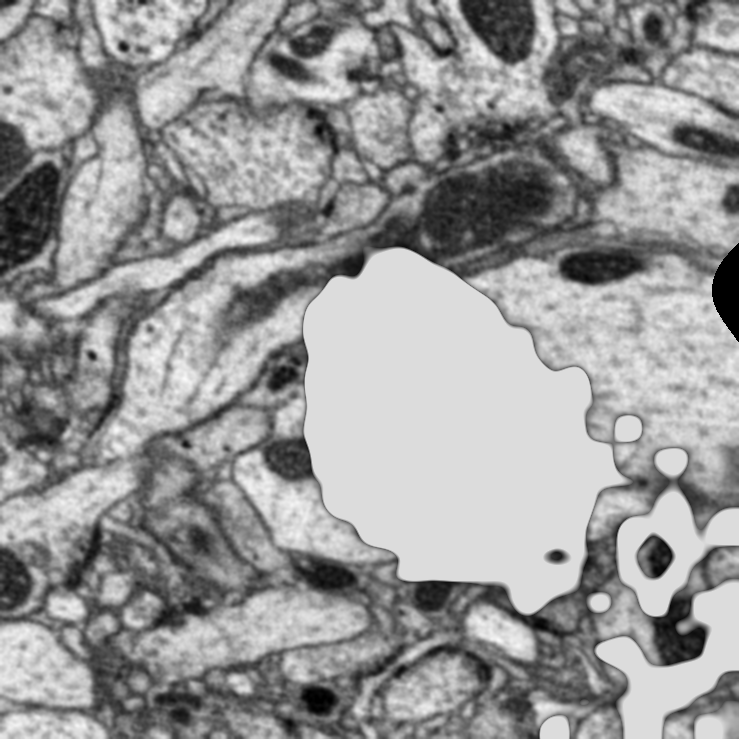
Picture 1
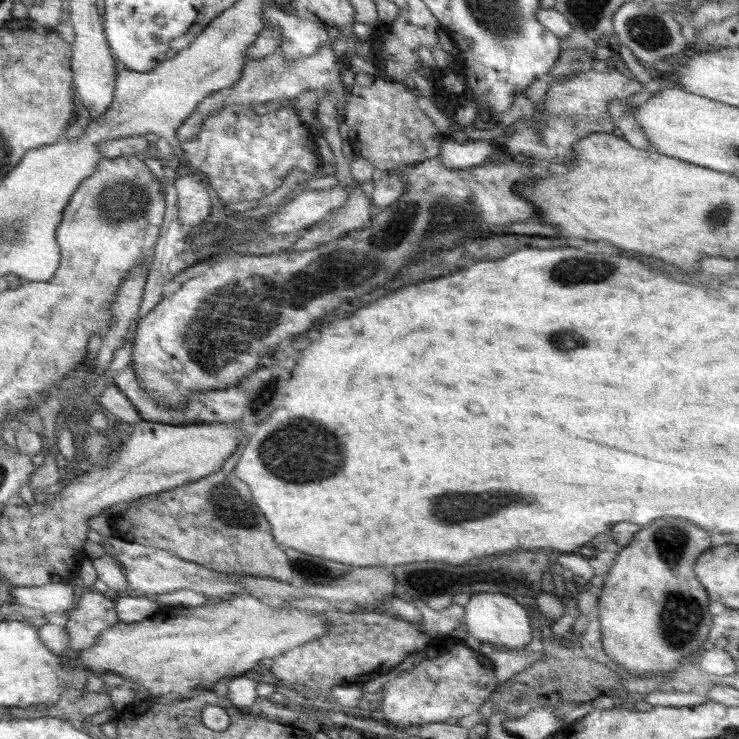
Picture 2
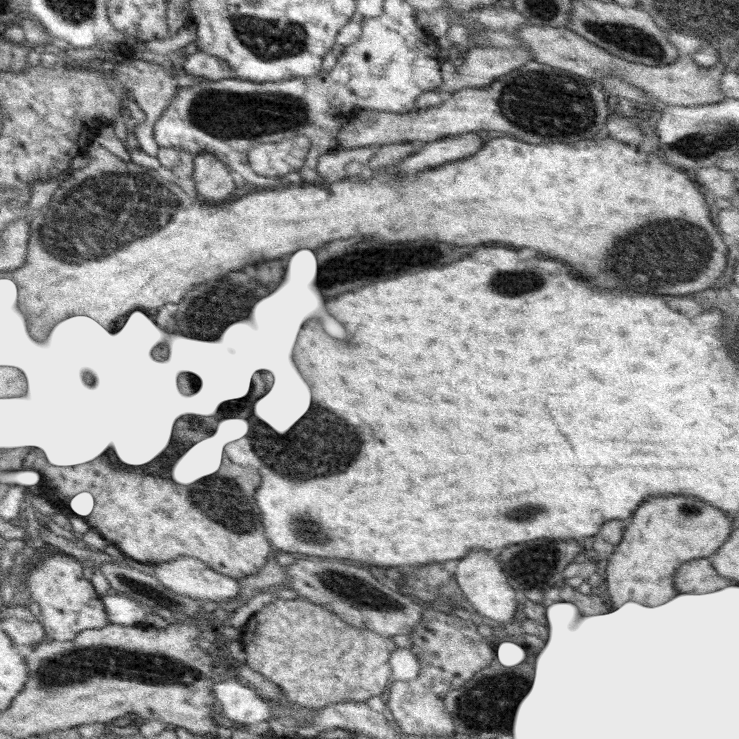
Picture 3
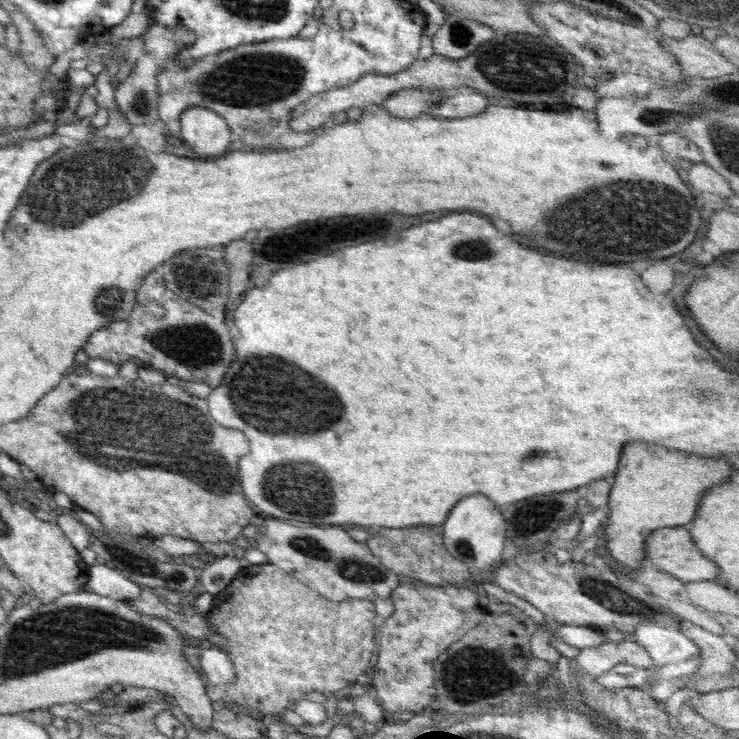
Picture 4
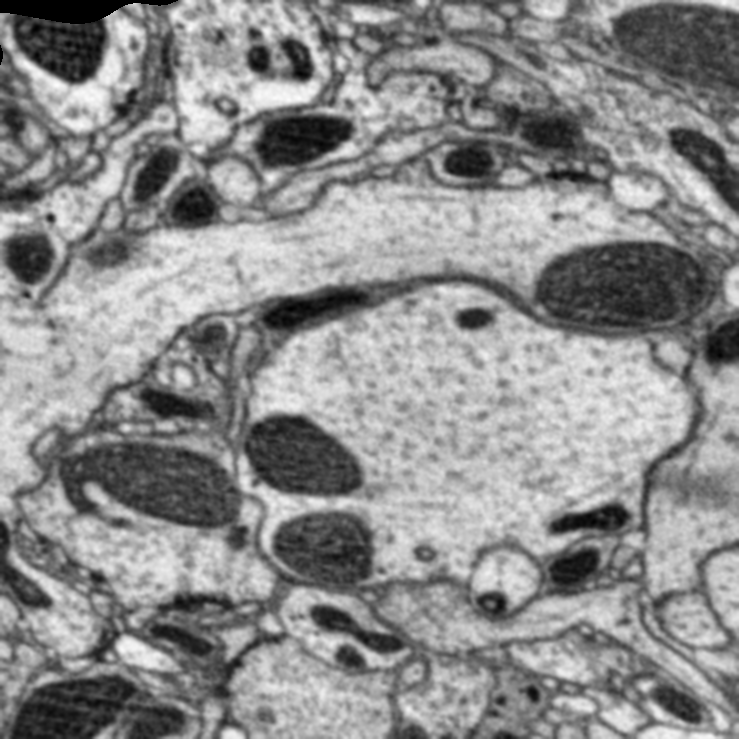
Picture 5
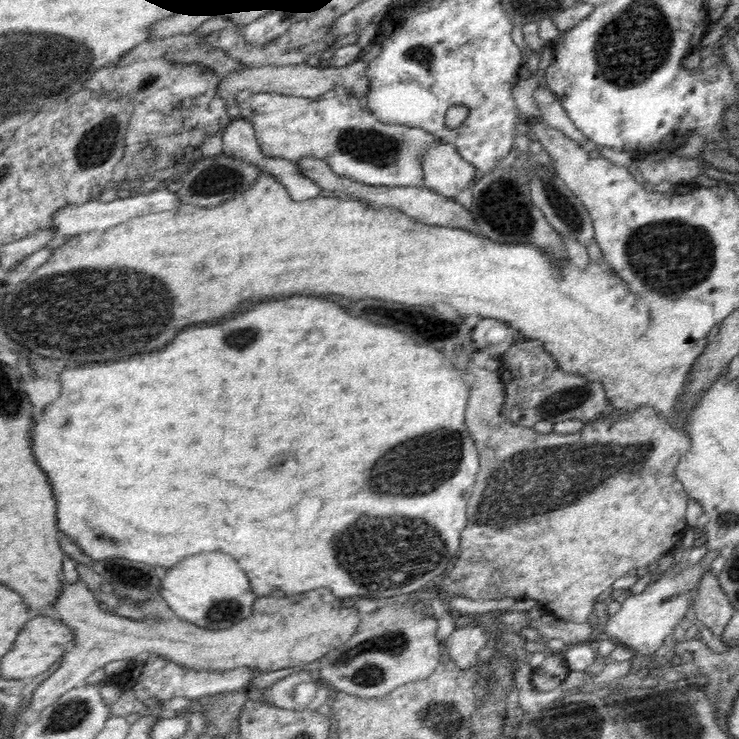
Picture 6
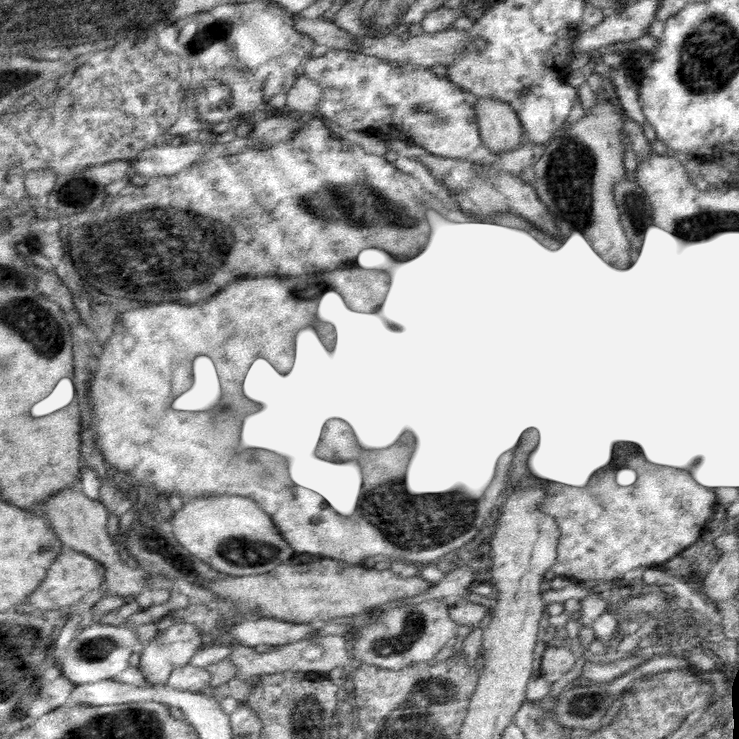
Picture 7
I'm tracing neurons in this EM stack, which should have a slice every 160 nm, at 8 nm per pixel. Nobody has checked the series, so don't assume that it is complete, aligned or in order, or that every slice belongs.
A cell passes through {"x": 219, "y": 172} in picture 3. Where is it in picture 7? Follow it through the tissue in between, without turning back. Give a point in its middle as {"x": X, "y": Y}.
{"x": 500, "y": 130}

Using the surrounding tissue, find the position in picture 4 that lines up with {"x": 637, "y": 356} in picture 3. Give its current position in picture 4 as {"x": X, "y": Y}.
{"x": 622, "y": 319}

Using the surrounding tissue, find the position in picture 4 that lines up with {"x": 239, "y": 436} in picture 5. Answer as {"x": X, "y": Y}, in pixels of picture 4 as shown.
{"x": 213, "y": 370}

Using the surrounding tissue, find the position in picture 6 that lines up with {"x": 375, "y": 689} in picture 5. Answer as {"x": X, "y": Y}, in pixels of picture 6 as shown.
{"x": 342, "y": 703}

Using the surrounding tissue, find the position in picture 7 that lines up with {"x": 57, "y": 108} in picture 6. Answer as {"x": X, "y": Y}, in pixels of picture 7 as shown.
{"x": 126, "y": 45}

